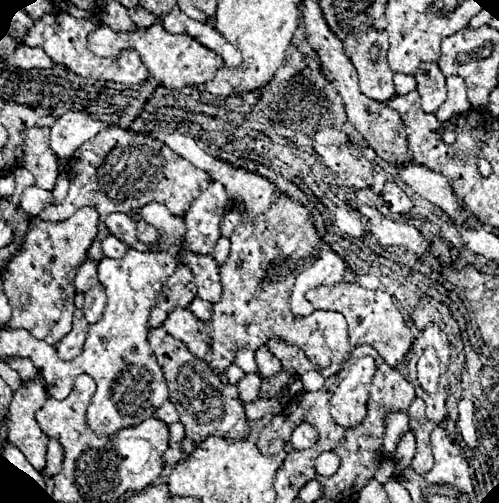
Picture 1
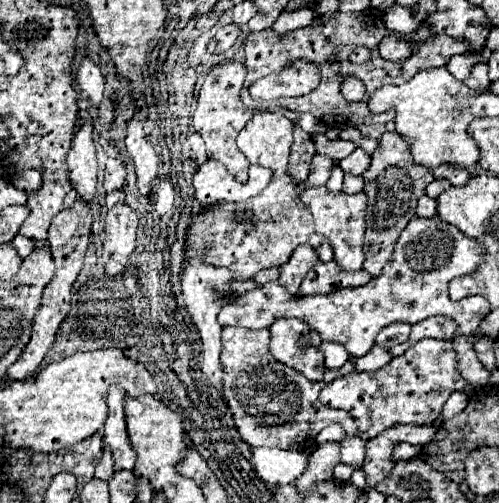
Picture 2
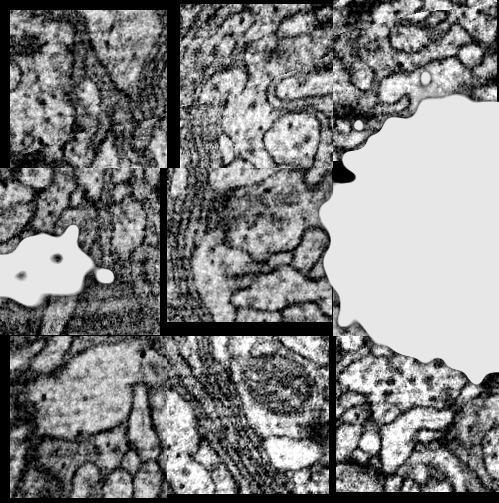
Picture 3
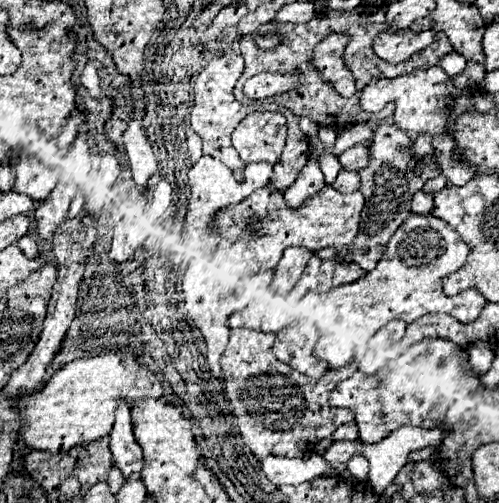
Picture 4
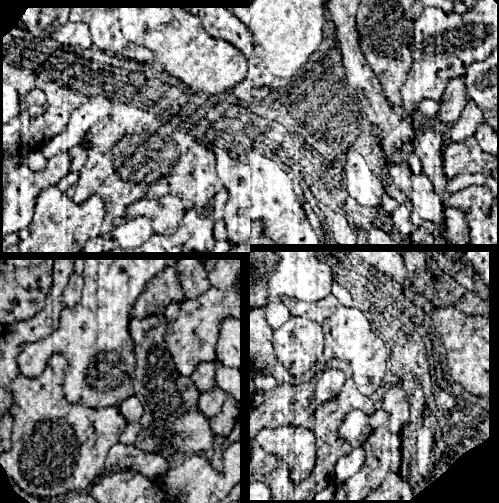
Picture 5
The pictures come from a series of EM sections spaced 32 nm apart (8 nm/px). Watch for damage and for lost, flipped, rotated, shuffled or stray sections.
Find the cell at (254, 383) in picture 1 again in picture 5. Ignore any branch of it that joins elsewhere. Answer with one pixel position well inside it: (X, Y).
(209, 403)

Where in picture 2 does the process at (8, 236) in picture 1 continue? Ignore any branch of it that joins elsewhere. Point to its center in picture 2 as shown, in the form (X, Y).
(403, 451)

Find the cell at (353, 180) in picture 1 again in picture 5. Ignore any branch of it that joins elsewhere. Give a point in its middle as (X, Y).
(364, 188)

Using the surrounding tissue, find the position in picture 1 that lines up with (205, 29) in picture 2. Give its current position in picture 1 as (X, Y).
(447, 363)

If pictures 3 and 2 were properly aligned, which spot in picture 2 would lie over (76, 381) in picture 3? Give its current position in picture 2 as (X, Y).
(52, 391)

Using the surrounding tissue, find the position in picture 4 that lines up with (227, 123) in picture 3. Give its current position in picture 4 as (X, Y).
(195, 121)

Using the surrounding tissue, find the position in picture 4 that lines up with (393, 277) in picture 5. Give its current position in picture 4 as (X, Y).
(145, 128)

